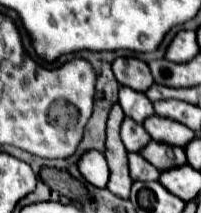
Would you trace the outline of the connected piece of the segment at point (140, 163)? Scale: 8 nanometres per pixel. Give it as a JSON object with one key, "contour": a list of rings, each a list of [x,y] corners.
{"contour":[[[128,153],[128,161],[132,181],[158,181],[160,171],[154,165],[150,165],[140,153]]]}

